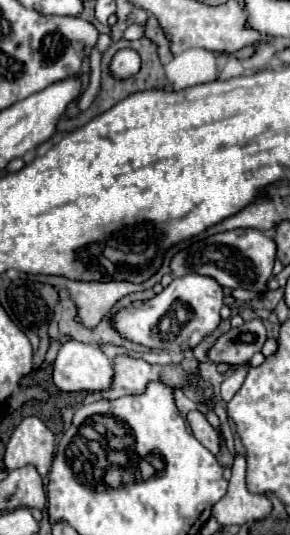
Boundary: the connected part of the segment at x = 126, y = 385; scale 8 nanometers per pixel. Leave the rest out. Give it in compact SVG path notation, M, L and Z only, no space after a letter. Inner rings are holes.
M116 356L112 360L114 376L112 384L106 390L100 390L102 398L114 400L126 394L140 394L144 392L148 380L164 380L174 388L180 388L186 376L194 376L198 368L198 360L194 356L186 358L180 366L152 366L140 358L132 356Z

